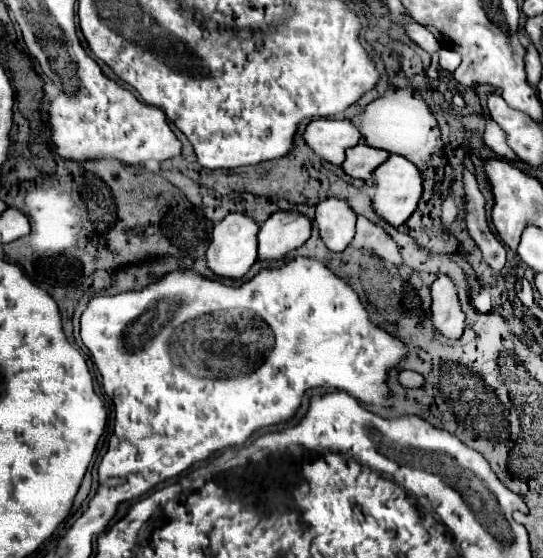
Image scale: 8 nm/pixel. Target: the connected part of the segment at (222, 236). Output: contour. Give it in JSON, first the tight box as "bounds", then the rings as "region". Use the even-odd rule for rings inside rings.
{"bounds":[206,214,258,280],"region":[[[228,214],[214,228],[212,242],[206,250],[208,268],[220,278],[240,280],[250,270],[250,266],[256,262],[256,234],[258,234],[258,226],[252,218],[248,218],[246,214]]]}

